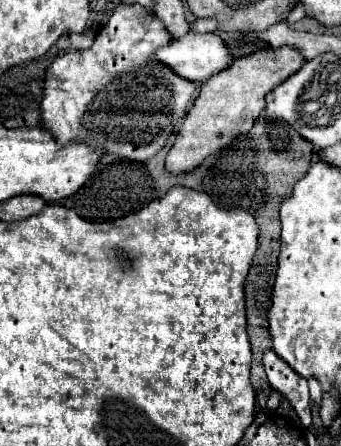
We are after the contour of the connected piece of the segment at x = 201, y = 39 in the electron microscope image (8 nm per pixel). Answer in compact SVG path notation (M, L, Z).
M186 33L182 37L176 37L172 39L172 43L164 49L158 49L156 55L152 55L154 61L158 63L164 63L166 67L170 67L176 75L180 75L182 79L188 79L188 81L206 81L208 77L220 73L222 69L226 69L236 57L234 53L222 43L222 39L214 33Z

